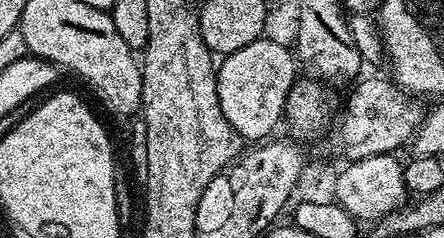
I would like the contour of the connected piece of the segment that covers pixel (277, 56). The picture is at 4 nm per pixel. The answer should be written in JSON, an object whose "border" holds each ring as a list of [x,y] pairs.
{"border":[[[261,35],[256,41],[247,43],[241,50],[234,51],[219,62],[216,71],[216,94],[222,107],[222,115],[226,115],[226,123],[234,127],[239,137],[248,143],[260,143],[271,138],[279,121],[285,120],[284,108],[293,85],[298,80],[298,61],[293,50],[288,49],[280,41],[271,41],[268,35]]]}

